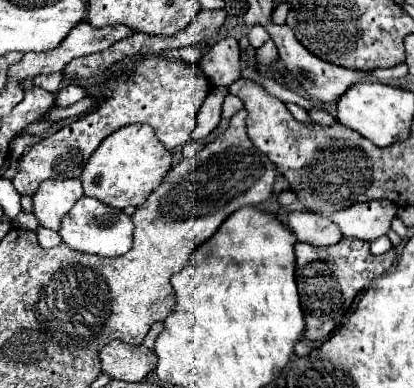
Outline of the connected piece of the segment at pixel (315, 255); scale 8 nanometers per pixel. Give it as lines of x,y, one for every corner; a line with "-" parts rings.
344,238
342,242
326,248
318,248
306,242
296,244
296,284
300,292
300,306
304,312
304,334
302,338
320,344
324,342
334,328
338,318
350,308
356,294
372,280
374,276
386,272
396,258
396,250
390,250
382,256
370,254
370,242

